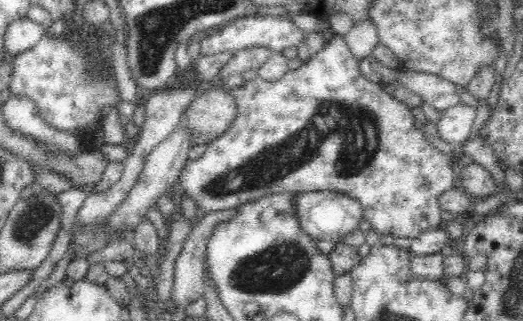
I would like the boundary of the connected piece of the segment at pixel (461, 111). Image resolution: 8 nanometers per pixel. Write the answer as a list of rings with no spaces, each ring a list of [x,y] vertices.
[[[457,105],[441,114],[435,124],[439,138],[453,147],[465,142],[476,117],[476,107]]]

